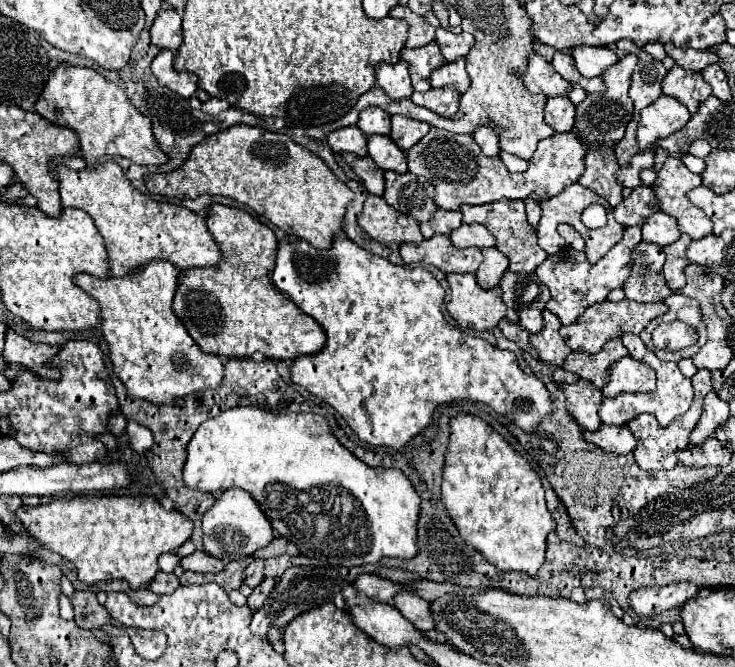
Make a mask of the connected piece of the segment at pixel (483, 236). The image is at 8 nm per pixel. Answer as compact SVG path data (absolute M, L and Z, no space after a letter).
M463 224L459 230L453 230L449 234L451 242L455 248L467 248L467 246L477 246L477 248L489 248L495 246L493 234L479 224Z

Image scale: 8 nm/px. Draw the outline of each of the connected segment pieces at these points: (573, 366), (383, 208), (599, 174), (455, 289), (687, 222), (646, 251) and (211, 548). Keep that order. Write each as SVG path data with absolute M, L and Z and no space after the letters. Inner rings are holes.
M615 338L615 340L607 342L607 346L603 346L603 350L599 354L571 352L565 358L563 368L579 374L581 378L585 378L589 382L593 382L593 386L601 390L609 380L611 366L623 356L627 356L627 348L621 344L619 338Z
M367 196L365 208L359 216L359 226L381 244L421 244L423 234L419 230L419 222L408 214L391 208L379 196Z
M589 146L585 152L585 172L577 182L603 196L615 208L623 200L621 198L623 186L615 178L617 170L619 170L619 162L613 148Z
M449 274L451 300L447 302L447 312L463 328L473 328L477 332L493 330L503 318L517 322L517 314L511 312L501 300L499 286L493 290L479 288L475 274Z
M673 156L667 158L667 162L659 170L659 176L657 176L655 184L653 184L653 192L655 192L655 196L657 196L659 204L661 204L661 212L673 216L677 220L677 224L679 224L679 232L689 234L693 240L705 238L705 236L709 236L713 232L713 222L699 208L695 208L689 202L689 198L687 198L687 192L693 190L693 188L697 188L697 186L701 186L701 176L699 174L693 174L681 162L681 158L673 158Z
M641 242L635 248L635 270L631 270L631 278L627 278L623 290L627 300L637 302L661 302L669 298L673 292L667 286L661 266L663 266L663 250L659 246L651 246L647 242ZM643 258L647 258L647 266L643 266ZM647 268L647 278L643 276Z
M229 488L217 496L215 504L203 514L203 546L205 550L223 560L239 560L241 556L251 556L257 548L267 546L273 540L273 528L267 516L259 510L251 494L239 488Z

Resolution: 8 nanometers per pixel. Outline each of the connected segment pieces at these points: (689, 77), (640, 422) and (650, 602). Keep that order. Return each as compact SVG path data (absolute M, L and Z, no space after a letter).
M673 66L665 74L661 90L665 96L673 96L685 104L691 114L695 114L699 106L711 96L711 86L703 80L703 76L699 72L687 72L681 66Z
M705 368L697 370L697 374L691 378L691 382L693 382L693 390L695 390L695 400L693 400L691 408L689 408L683 416L675 418L669 426L659 426L659 422L657 422L657 418L655 418L653 414L639 414L639 416L635 416L635 418L627 424L629 430L635 434L635 438L639 438L639 446L635 448L633 454L635 454L637 464L639 464L643 470L655 472L655 470L669 470L669 468L673 468L673 466L677 464L675 452L677 452L679 448L687 448L687 446L689 446L689 436L691 436L693 428L697 426L697 422L699 422L699 418L701 418L701 414L703 414L703 398L707 396L707 392L713 390L711 370L705 370Z
M667 584L661 588L639 588L629 596L629 606L637 616L657 616L683 606L697 594L695 584Z

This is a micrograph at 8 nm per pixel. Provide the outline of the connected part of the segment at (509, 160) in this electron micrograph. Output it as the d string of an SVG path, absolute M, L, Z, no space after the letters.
M501 152L501 160L507 166L507 170L511 170L511 172L525 172L527 166L529 166L527 160L521 160L521 158L517 158L513 154L507 154L507 152Z

